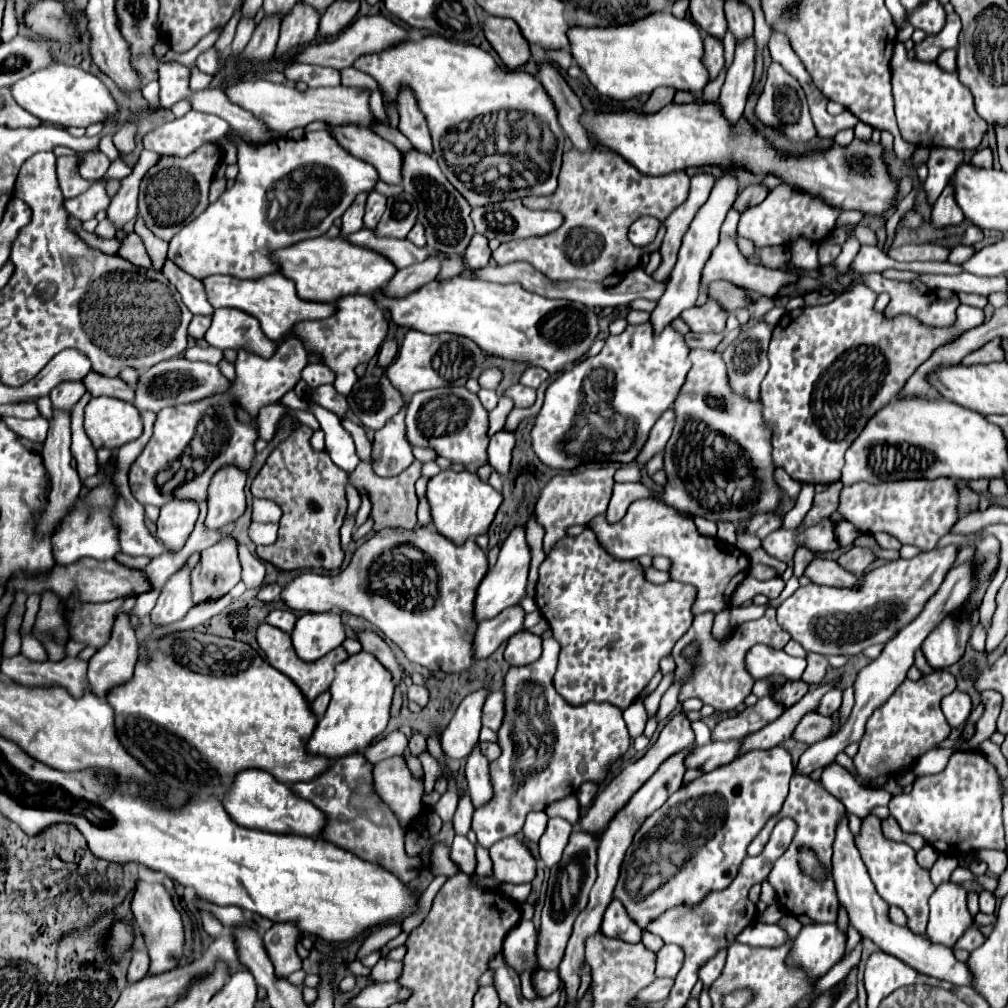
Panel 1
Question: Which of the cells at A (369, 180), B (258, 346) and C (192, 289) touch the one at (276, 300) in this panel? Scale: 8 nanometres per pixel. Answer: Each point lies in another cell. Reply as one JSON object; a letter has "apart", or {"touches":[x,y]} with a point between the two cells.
{"A":{"touches":[239,278]},"B":{"touches":[253,317]},"C":{"touches":[206,295]}}

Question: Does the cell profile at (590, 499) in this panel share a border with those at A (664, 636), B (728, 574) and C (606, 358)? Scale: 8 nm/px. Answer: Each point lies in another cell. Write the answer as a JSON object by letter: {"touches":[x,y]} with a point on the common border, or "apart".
{"A":{"touches":[556,541]},"B":{"touches":[594,518]},"C":{"touches":[588,464]}}

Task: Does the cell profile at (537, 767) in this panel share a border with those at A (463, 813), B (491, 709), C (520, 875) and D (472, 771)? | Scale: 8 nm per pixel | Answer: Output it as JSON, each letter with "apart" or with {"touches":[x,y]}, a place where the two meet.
{"A":{"touches":[472,818]},"B":{"touches":[504,709]},"C":{"touches":[502,839]},"D":{"touches":[492,788]}}

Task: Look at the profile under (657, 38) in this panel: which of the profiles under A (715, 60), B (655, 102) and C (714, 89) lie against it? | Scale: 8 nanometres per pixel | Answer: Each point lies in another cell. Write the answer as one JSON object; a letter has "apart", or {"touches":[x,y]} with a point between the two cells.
{"A":{"touches":[702,57]},"B":{"touches":[663,86]},"C":{"touches":[703,88]}}

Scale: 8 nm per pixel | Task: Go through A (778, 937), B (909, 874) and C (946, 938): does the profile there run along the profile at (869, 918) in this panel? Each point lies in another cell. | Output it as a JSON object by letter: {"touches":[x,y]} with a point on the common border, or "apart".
{"A":"apart","B":{"touches":[869,874]},"C":{"touches":[937,943]}}

